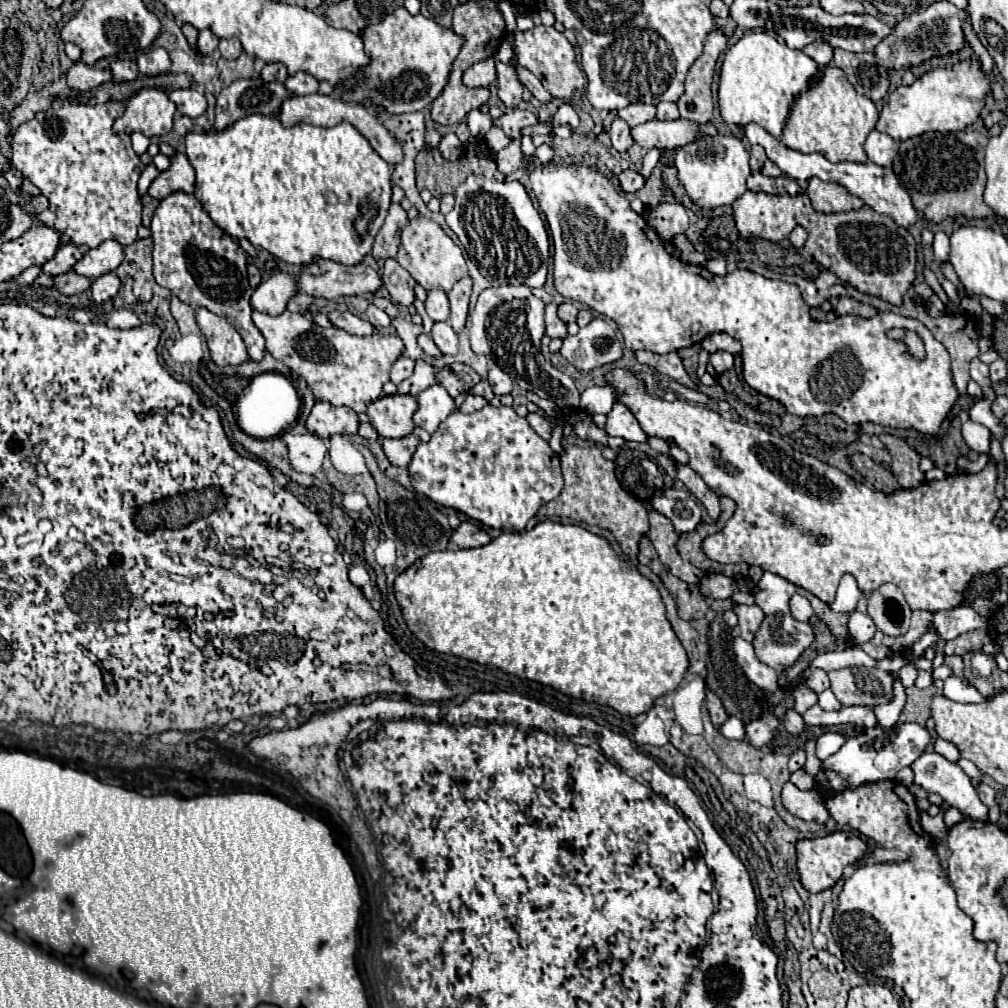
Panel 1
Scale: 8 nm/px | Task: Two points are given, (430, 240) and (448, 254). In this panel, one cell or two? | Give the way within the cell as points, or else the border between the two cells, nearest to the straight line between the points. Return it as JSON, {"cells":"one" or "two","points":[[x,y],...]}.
{"cells":"one","points":[[436,252]]}

